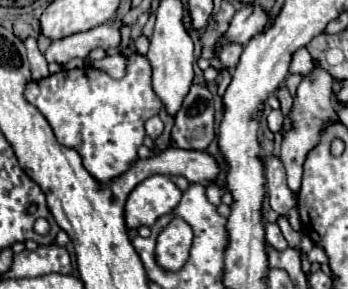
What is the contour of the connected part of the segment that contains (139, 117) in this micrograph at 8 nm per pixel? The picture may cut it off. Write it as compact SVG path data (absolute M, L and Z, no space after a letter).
M131 47L119 53L127 65L121 79L113 79L95 67L61 69L45 79L31 81L25 89L25 99L45 115L57 141L81 155L83 167L99 185L107 185L137 163L137 149L145 137L143 125L163 107L151 87L149 61Z

